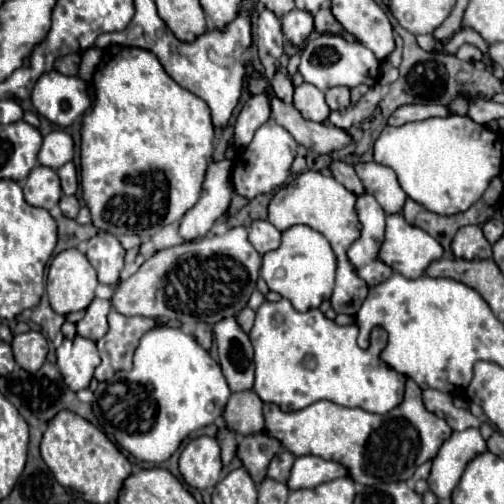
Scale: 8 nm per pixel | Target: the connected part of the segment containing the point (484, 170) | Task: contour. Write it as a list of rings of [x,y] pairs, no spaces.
[[[469,116],[427,118],[403,126],[385,126],[373,146],[373,160],[393,168],[401,188],[429,212],[451,216],[465,212],[487,190],[489,182],[501,174],[503,138],[487,126],[475,124]]]

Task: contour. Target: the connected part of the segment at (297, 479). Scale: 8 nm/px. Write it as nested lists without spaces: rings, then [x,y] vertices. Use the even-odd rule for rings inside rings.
[[[297,456],[287,486],[291,490],[315,488],[317,484],[343,478],[343,476],[347,476],[347,468],[339,462],[323,460],[319,456]]]

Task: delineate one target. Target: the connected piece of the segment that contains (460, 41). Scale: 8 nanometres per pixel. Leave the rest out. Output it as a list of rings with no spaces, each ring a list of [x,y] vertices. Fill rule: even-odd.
[[[461,28],[453,38],[449,38],[449,42],[445,44],[445,52],[455,54],[457,48],[461,48],[463,44],[473,44],[473,46],[477,46],[479,50],[483,50],[483,54],[485,54],[485,64],[491,66],[491,60],[489,60],[489,56],[487,56],[487,42],[485,42],[473,28]]]

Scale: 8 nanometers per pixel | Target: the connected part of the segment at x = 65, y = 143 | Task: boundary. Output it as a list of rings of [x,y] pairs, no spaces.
[[[56,129],[43,137],[39,150],[39,164],[57,170],[65,162],[73,160],[73,154],[75,154],[73,138],[64,129]]]

